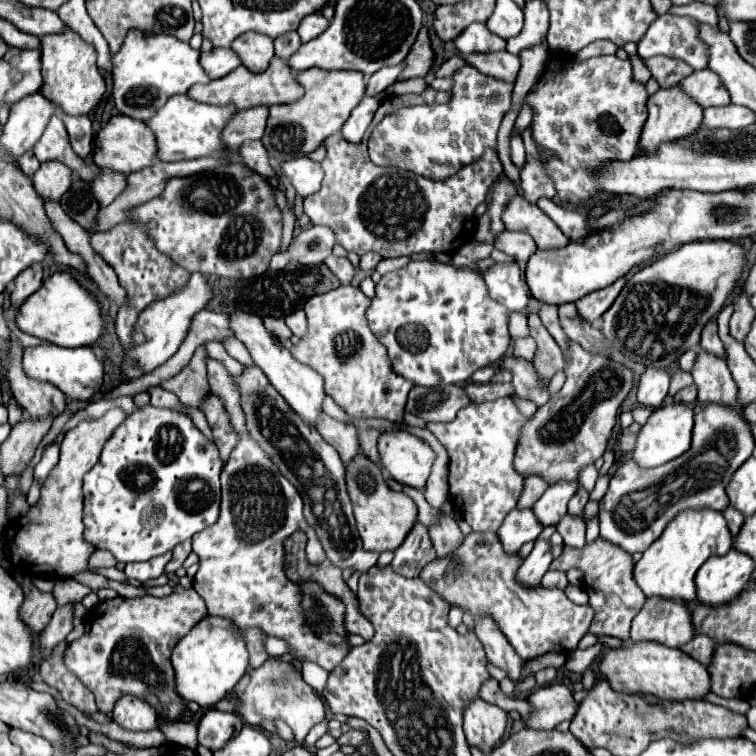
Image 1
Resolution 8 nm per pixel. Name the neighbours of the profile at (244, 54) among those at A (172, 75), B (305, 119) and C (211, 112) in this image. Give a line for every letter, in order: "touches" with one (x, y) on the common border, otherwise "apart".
A: apart
B: apart
C: apart

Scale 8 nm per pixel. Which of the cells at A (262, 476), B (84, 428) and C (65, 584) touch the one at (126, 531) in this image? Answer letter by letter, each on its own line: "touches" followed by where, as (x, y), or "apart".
A: touches (219, 504)
B: touches (82, 487)
C: apart

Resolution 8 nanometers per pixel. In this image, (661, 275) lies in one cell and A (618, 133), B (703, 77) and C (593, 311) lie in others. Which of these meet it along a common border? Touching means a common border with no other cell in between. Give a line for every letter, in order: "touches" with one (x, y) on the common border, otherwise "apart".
A: apart
B: apart
C: touches (615, 299)

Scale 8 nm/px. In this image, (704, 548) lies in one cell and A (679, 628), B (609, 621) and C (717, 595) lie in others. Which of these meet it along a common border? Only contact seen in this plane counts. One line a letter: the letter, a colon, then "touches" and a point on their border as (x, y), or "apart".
A: touches (666, 598)
B: touches (637, 583)
C: touches (701, 566)

